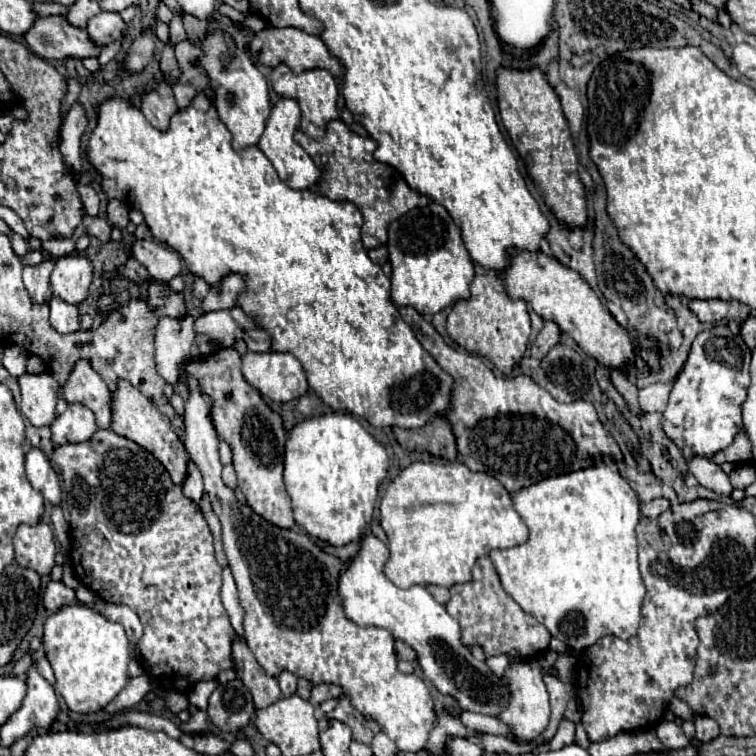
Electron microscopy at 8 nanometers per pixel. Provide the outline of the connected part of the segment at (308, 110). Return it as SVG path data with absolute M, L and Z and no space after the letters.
M279 64L273 68L269 82L281 98L293 98L299 104L299 108L301 108L301 130L307 136L311 136L315 140L323 138L327 122L339 118L339 110L337 110L339 90L337 90L335 78L327 70L305 70L301 74L295 74L285 64Z

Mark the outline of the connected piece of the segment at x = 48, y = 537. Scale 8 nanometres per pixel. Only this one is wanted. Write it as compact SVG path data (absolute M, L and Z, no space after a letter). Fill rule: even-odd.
M39 522L35 526L21 524L13 536L15 560L23 568L35 570L39 576L51 574L55 566L55 538L49 524Z

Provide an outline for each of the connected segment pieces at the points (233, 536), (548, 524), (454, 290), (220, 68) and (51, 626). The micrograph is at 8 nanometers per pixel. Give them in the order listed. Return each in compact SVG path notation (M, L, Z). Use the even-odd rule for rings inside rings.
M183 366L179 376L189 390L183 414L183 444L203 474L213 512L223 526L225 554L245 610L243 628L249 650L271 676L291 670L311 684L341 686L351 706L367 720L375 720L399 750L419 752L425 748L435 724L435 704L427 684L415 674L399 672L393 648L395 638L389 630L361 628L345 616L339 598L339 578L349 562L327 554L305 530L277 528L249 506L237 502L233 490L221 480L223 466L217 452L219 434L211 422L211 396L199 390L199 382Z
M597 460L591 468L545 478L513 494L513 508L529 526L531 536L521 546L489 552L505 592L527 614L545 624L553 638L565 642L577 654L587 650L587 646L593 646L603 636L635 636L641 618L641 602L645 598L635 532L639 524L639 500L629 482L621 478L619 470Z
M431 202L429 206L415 208L415 210L407 212L405 216L401 216L399 220L395 220L389 226L387 248L389 248L389 262L393 268L391 300L395 306L413 306L421 314L437 314L443 308L455 304L457 300L471 298L469 286L475 276L473 262L469 260L469 254L461 240L461 230L453 224L451 216L447 214L447 210L441 204Z
M223 32L207 34L205 40L201 42L201 48L205 52L201 64L207 70L211 84L215 88L215 108L219 112L221 122L233 134L231 144L235 146L235 150L245 150L247 146L259 144L259 138L263 136L267 118L271 114L269 86L265 76L255 68L255 64L245 54L245 50L239 50L233 44L233 38Z
M73 604L73 606L65 606L57 612L53 612L47 622L45 622L45 636L43 636L43 648L47 654L47 660L53 666L55 672L55 690L63 696L67 708L71 712L97 712L103 710L127 684L127 666L129 666L129 642L125 636L123 626L109 622L105 616L101 616L99 612L91 610L85 604Z

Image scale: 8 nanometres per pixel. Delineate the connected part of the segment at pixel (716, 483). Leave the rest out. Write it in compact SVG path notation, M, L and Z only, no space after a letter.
M693 456L689 458L689 470L691 474L697 478L697 482L709 490L713 490L715 494L721 494L721 496L729 496L731 494L731 484L725 482L729 480L729 476L713 462L709 462L707 458L703 456Z

